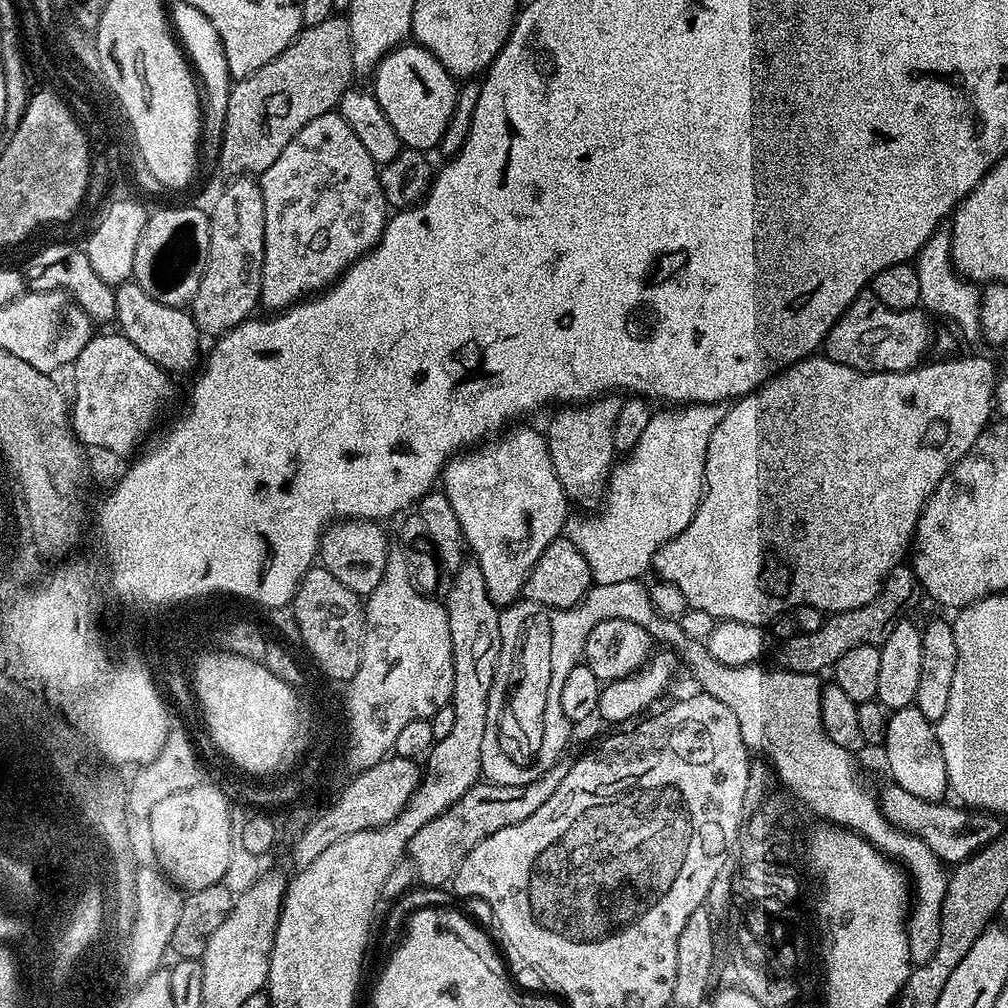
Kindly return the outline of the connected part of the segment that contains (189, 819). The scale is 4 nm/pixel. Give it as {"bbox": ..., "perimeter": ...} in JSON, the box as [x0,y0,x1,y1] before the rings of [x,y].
{"bbox":[146,782,234,893],"perimeter":[[[201,782],[192,789],[184,789],[171,794],[158,802],[146,817],[148,836],[152,839],[152,848],[156,851],[155,863],[161,872],[185,893],[206,890],[206,886],[214,886],[223,881],[226,866],[230,866],[230,854],[234,847],[234,824],[232,828],[232,812],[228,809],[230,800],[225,789]]]}

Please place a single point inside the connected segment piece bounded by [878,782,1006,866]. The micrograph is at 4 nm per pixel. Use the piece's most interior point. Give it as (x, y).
(954, 834)

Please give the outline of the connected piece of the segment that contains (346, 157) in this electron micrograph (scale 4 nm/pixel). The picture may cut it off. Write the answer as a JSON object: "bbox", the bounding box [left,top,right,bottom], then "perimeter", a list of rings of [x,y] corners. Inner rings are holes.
{"bbox":[258,110,390,314],"perimeter":[[[333,110],[306,122],[286,150],[274,158],[274,163],[259,173],[258,183],[264,207],[264,257],[262,258],[262,294],[260,303],[275,314],[299,304],[336,283],[354,261],[359,260],[380,241],[388,224],[390,205],[380,184],[378,165],[362,146],[346,118]]]}

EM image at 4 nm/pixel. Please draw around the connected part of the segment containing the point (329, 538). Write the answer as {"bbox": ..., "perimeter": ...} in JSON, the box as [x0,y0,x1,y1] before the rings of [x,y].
{"bbox":[319,520,388,598],"perimeter":[[[341,520],[333,522],[324,529],[324,535],[320,537],[319,563],[346,590],[354,590],[354,594],[366,598],[382,582],[382,574],[386,570],[388,553],[388,536],[383,532],[381,525],[375,520]]]}

